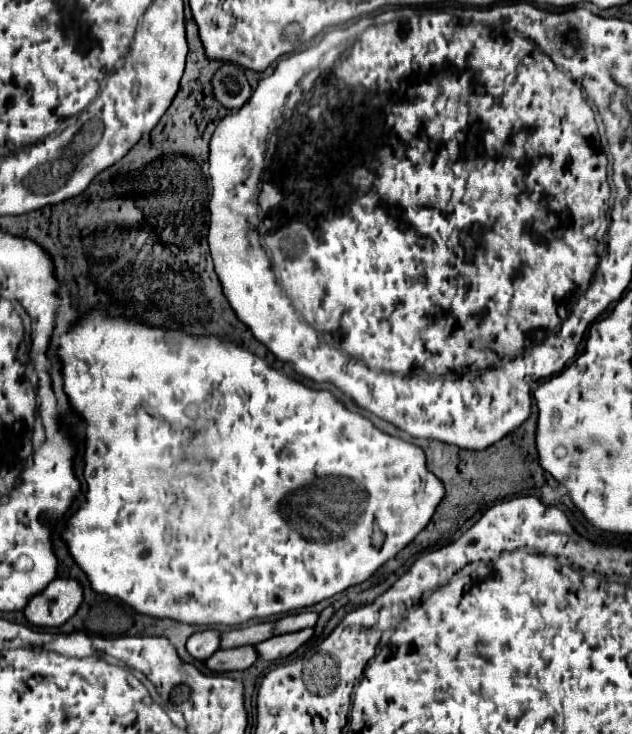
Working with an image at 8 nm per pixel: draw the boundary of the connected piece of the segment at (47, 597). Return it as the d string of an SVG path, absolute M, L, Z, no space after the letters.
M55 578L43 592L29 598L23 614L37 628L59 628L77 612L81 600L83 590L77 580Z

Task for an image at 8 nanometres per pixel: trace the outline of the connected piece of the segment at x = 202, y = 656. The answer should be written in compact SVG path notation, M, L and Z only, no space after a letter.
M217 630L195 632L187 640L187 652L197 660L207 660L217 650L219 650L219 632Z

